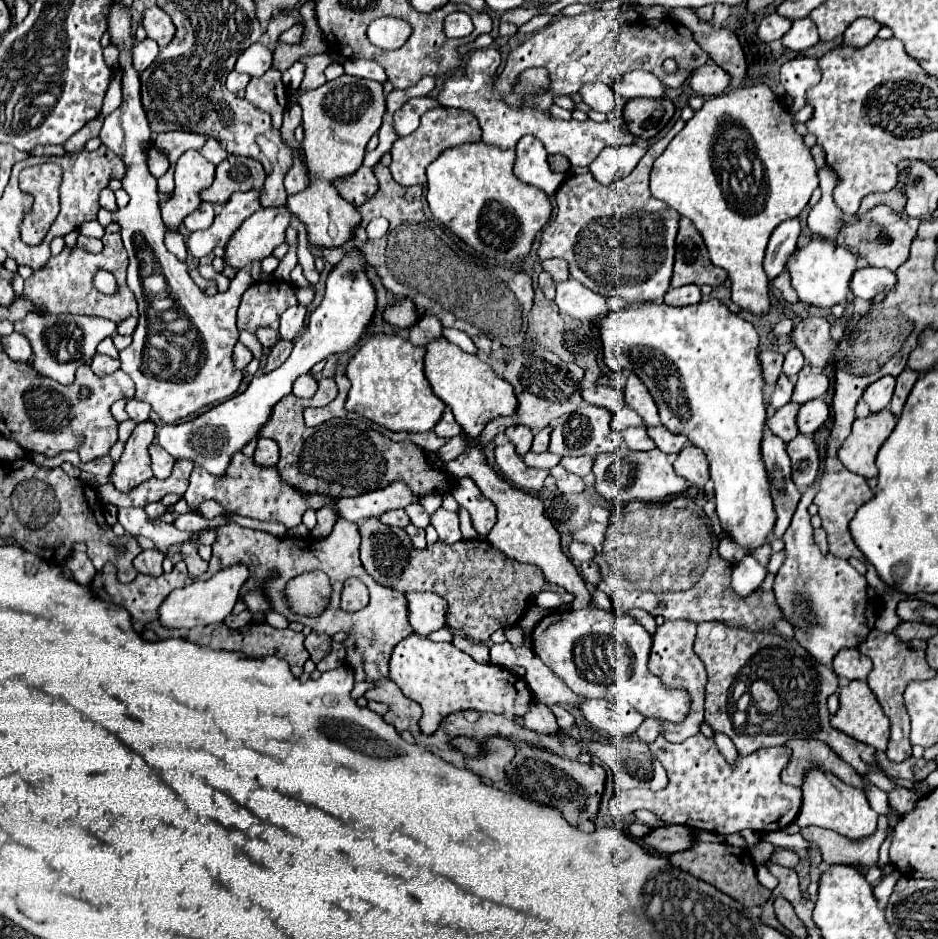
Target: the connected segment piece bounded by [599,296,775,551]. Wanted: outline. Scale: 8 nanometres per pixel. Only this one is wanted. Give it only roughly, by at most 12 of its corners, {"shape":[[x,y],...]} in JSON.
{"shape":[[721,301],[614,307],[605,363],[701,447],[747,551],[775,511],[759,335]]}

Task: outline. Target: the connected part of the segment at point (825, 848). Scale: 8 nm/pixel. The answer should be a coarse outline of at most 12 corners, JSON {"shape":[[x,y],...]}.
{"shape":[[879,815],[875,835],[851,843],[823,827],[803,827],[827,865],[877,865],[891,815]]}

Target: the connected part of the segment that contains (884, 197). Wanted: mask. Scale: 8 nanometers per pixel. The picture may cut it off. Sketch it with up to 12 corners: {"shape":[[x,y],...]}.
{"shape":[[901,171],[891,191],[867,195],[861,201],[855,219],[861,219],[869,209],[887,205],[903,213],[907,195],[903,185],[909,171]]}

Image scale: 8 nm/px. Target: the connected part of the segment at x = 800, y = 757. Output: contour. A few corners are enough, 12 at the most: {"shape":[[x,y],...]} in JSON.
{"shape":[[791,739],[783,783],[801,787],[805,771],[825,769],[865,791],[865,779],[823,741]]}

